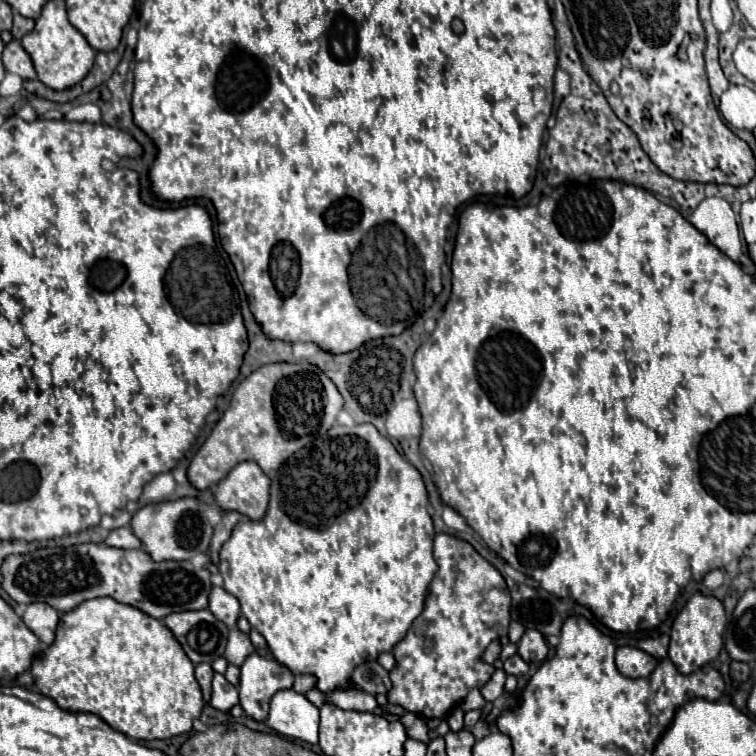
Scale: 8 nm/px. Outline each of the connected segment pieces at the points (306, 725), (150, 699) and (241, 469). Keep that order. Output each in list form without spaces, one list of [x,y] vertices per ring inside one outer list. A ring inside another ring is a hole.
[[[294,690],[278,692],[270,702],[266,724],[280,736],[316,744],[318,742],[318,708]]]
[[[114,598],[86,600],[72,612],[62,614],[54,644],[34,660],[30,672],[36,678],[36,688],[64,710],[98,714],[114,730],[134,740],[164,740],[192,732],[192,722],[204,706],[202,690],[194,678],[194,664],[172,632],[160,620]]]
[[[240,462],[218,482],[214,490],[216,504],[222,512],[236,510],[250,520],[262,520],[268,508],[270,480],[254,462]]]

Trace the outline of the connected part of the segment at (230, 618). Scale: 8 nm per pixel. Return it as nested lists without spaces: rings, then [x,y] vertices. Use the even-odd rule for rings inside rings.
[[[214,586],[210,590],[208,600],[210,600],[210,612],[214,612],[218,620],[222,620],[230,628],[236,626],[236,620],[240,616],[240,604],[232,594],[228,594],[224,588]]]

